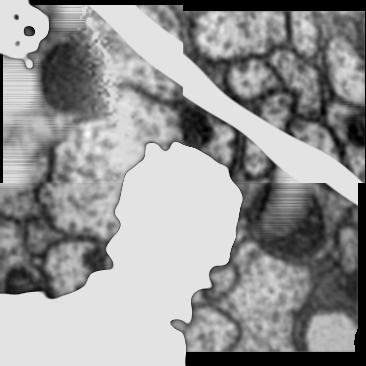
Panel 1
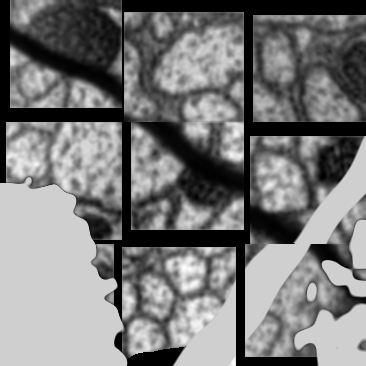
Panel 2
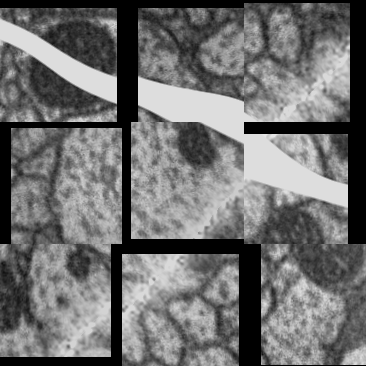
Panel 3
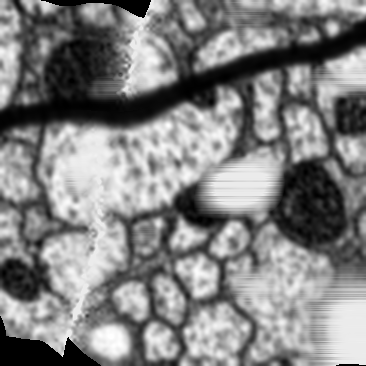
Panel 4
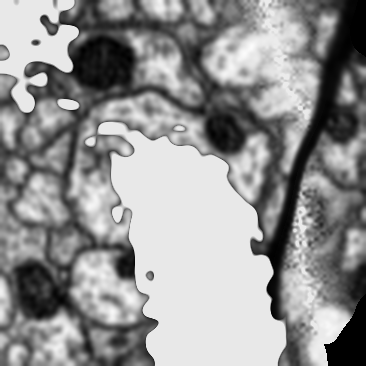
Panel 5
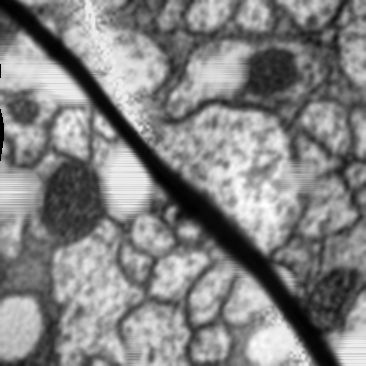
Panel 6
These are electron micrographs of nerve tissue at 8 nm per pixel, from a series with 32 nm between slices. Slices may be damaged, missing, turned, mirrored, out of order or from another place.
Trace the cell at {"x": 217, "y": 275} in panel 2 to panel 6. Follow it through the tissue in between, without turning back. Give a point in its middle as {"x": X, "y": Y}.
{"x": 137, "y": 265}

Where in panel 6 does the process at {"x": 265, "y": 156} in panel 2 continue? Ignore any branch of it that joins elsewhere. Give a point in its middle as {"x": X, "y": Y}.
{"x": 70, "y": 132}

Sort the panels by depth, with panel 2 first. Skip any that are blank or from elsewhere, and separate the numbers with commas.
2, 4, 1, 3, 5, 6

